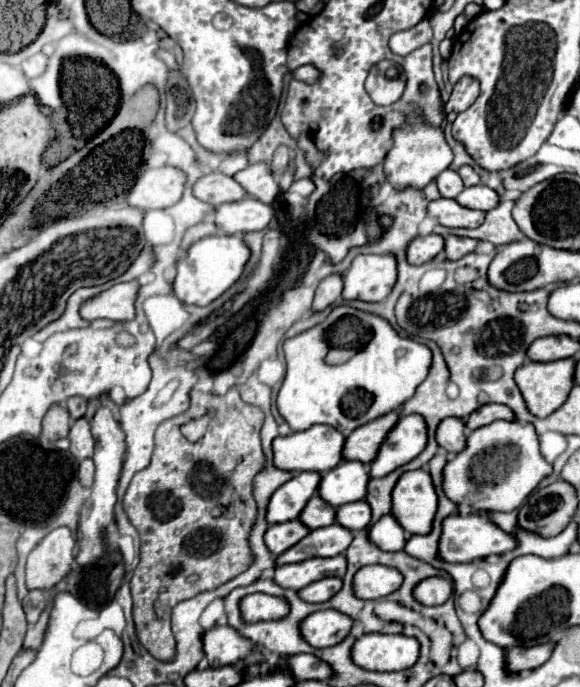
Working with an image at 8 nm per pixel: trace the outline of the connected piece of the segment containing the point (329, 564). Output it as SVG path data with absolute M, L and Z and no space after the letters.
M332 556L332 558L310 558L296 564L284 564L276 568L274 582L282 588L300 590L310 582L322 580L326 576L344 576L346 572L346 556Z

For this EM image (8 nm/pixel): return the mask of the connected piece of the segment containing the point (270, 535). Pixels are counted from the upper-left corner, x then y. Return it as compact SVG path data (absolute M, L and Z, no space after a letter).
M290 520L284 524L270 524L266 534L264 534L264 542L266 542L268 550L278 556L284 550L288 550L290 546L294 546L308 532L310 530L300 520Z

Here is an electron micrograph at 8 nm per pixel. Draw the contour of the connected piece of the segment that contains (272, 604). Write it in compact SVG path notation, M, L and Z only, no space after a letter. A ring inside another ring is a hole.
M248 594L240 600L240 616L244 622L278 620L288 614L288 602L284 598L268 594Z

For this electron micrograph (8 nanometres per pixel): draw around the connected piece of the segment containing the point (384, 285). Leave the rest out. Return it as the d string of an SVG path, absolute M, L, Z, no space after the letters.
M360 254L352 260L350 270L344 274L344 300L382 302L396 282L394 256Z

